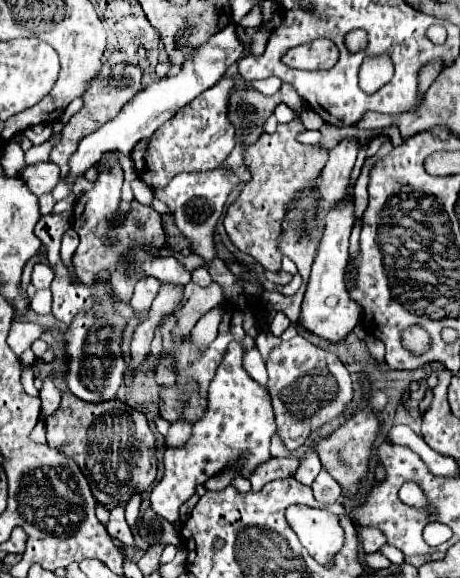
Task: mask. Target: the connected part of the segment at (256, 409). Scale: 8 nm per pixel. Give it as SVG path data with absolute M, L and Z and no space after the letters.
M230 342L216 370L216 376L208 386L206 412L194 424L192 436L184 446L166 448L164 452L166 472L164 478L152 488L150 502L154 506L154 512L166 518L172 526L180 522L180 506L190 496L184 486L194 486L194 494L196 494L196 488L204 484L208 478L236 466L240 468L240 476L250 478L250 474L260 464L272 458L270 440L276 432L272 400L268 396L268 390L246 374L246 370L242 368L242 356L244 356L242 344Z

